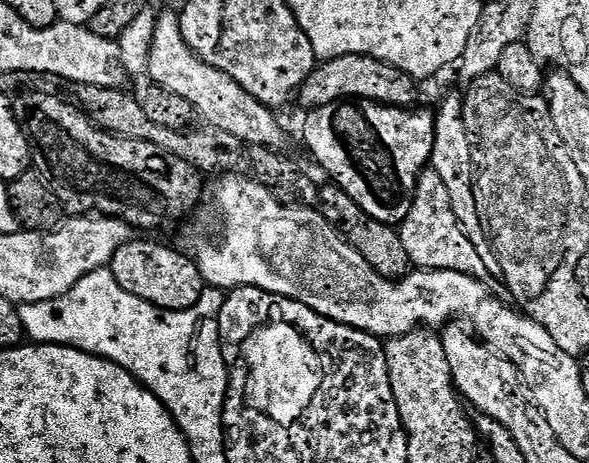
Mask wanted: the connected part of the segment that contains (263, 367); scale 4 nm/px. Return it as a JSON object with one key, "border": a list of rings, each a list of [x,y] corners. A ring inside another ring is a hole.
{"border":[[[281,325],[263,327],[256,343],[247,344],[247,352],[249,362],[243,362],[243,370],[249,371],[249,376],[245,378],[251,380],[255,404],[271,412],[275,418],[279,418],[279,422],[291,422],[303,410],[303,402],[311,402],[311,390],[315,390],[319,382],[315,356],[305,346],[305,342],[301,342],[301,338],[289,330],[289,326],[283,328]],[[257,374],[259,382],[255,378]]]}

